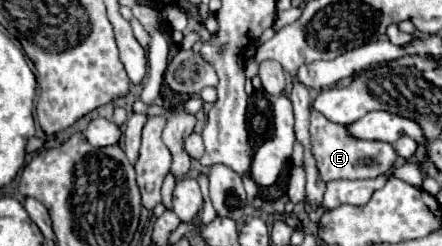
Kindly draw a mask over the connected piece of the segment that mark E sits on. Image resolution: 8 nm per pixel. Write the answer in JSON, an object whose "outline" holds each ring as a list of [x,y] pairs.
{"outline":[[[314,108],[310,110],[310,142],[312,142],[312,154],[316,158],[320,178],[324,182],[376,178],[376,176],[388,174],[392,170],[396,158],[398,158],[392,144],[378,142],[378,140],[370,142],[370,140],[350,138],[346,126],[330,122],[324,114],[320,114]]]}

